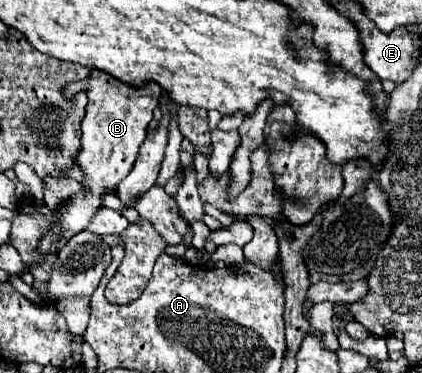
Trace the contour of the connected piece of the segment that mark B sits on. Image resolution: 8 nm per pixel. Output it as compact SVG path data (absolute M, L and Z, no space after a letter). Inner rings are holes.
M96 69L90 71L88 79L84 81L84 89L88 91L88 109L82 119L82 137L80 149L76 153L76 163L82 171L82 187L84 193L70 195L64 205L58 209L60 213L60 239L52 243L48 255L52 255L52 265L58 257L58 251L74 237L76 233L84 231L90 223L90 217L104 207L102 197L116 189L122 177L134 167L134 157L138 157L138 147L146 139L148 125L152 121L152 111L160 103L160 87L156 83L148 83L140 89L126 85L112 75L104 75Z

